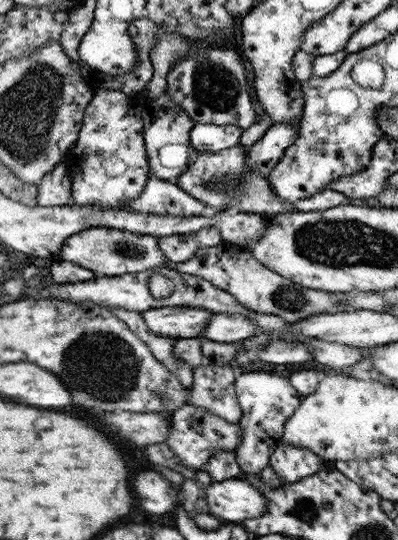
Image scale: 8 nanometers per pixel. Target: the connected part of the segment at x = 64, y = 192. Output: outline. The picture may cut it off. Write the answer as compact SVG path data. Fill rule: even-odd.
M60 163L55 171L44 176L37 186L38 193L35 201L38 206L63 206L70 203L72 184L70 183L67 163Z

